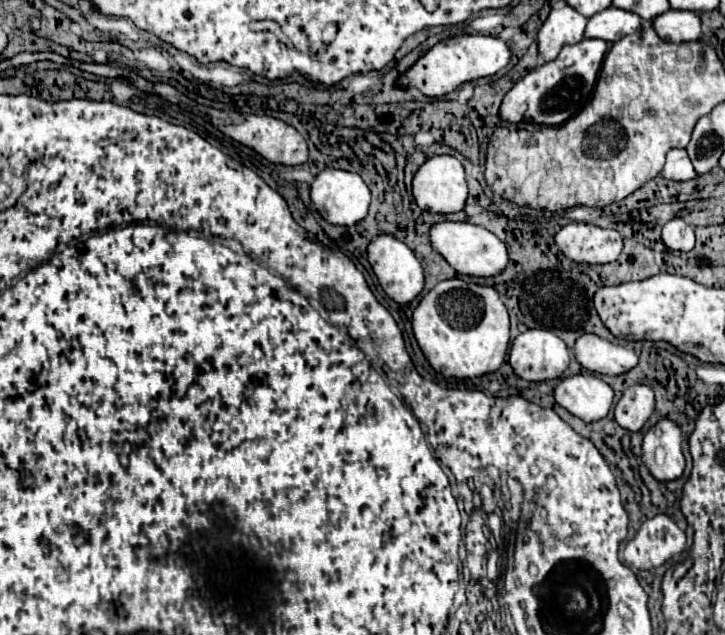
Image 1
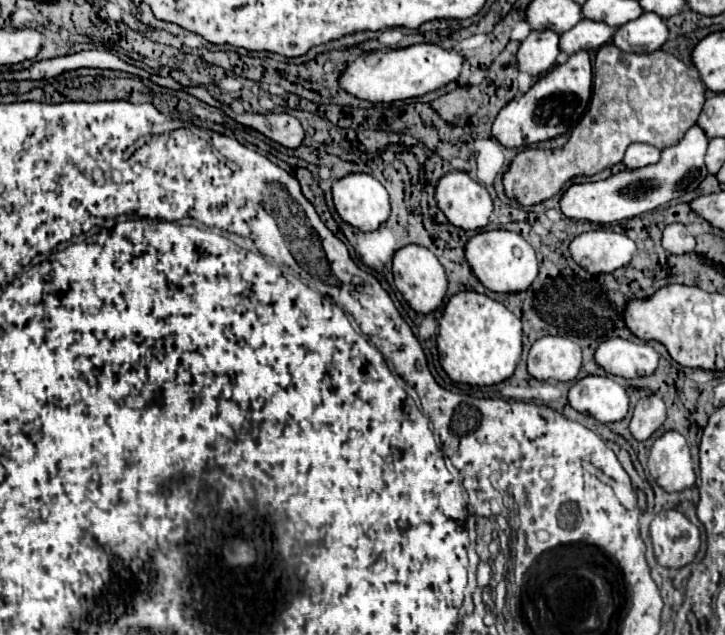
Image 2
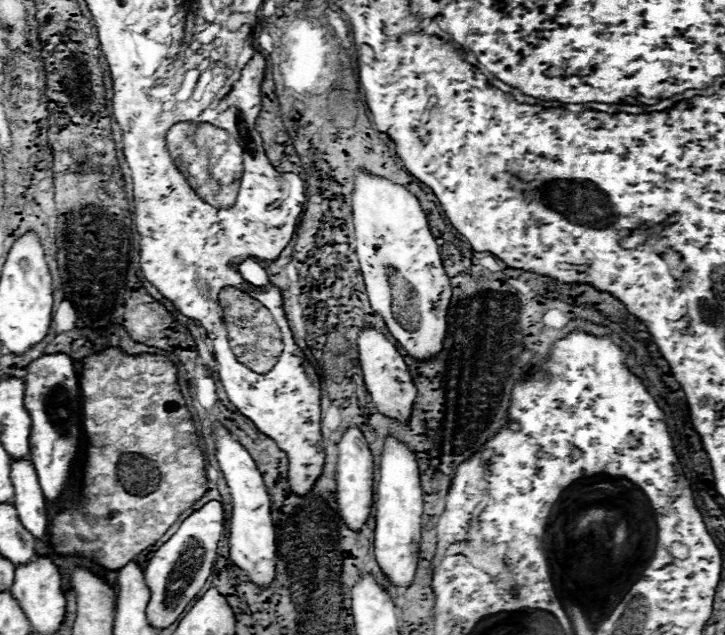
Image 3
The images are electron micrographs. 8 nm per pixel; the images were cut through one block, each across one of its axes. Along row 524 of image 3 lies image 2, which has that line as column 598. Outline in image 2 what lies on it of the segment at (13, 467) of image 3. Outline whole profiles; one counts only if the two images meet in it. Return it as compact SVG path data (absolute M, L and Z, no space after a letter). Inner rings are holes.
M582 18L572 30L560 34L560 52L572 56L580 50L598 50L612 38L614 32L616 28L610 28L604 22Z

